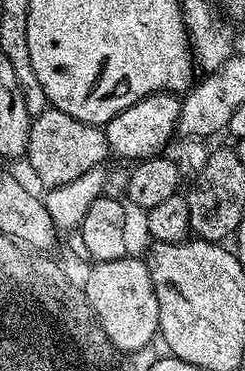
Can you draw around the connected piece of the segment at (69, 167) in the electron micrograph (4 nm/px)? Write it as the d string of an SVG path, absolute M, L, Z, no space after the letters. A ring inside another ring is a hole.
M47 108L38 118L30 121L29 143L25 152L34 176L45 188L71 184L71 180L79 180L83 172L91 172L91 168L101 166L104 158L110 157L111 154L102 127L75 120L75 116L67 116L67 112L52 108Z

